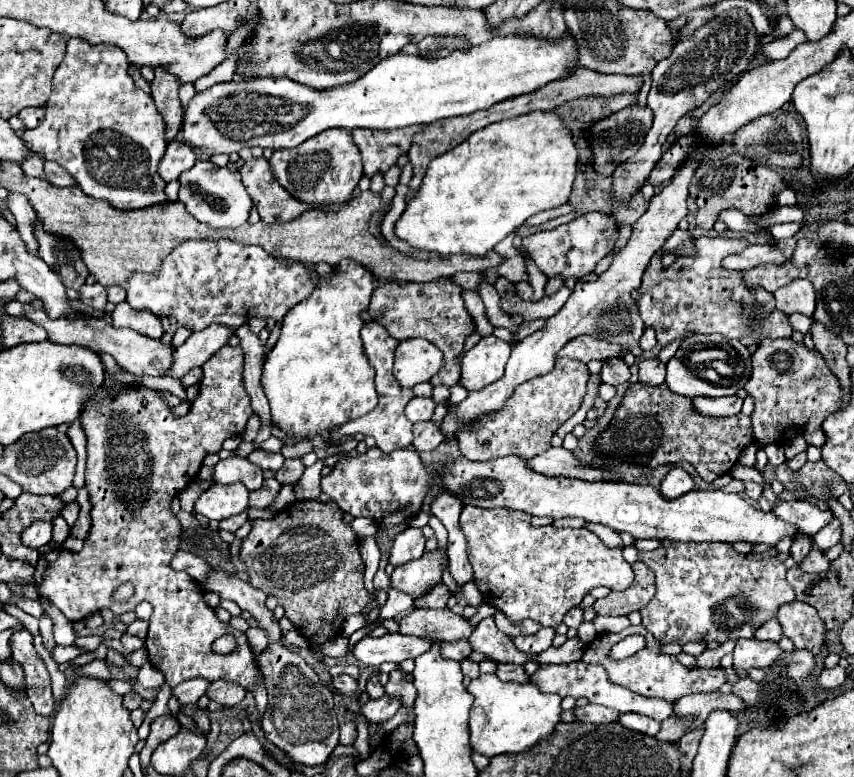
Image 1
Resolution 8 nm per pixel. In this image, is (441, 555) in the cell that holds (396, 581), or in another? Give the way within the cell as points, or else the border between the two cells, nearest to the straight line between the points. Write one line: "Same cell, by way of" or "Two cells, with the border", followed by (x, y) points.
Same cell, by way of (400, 585), (417, 572)

